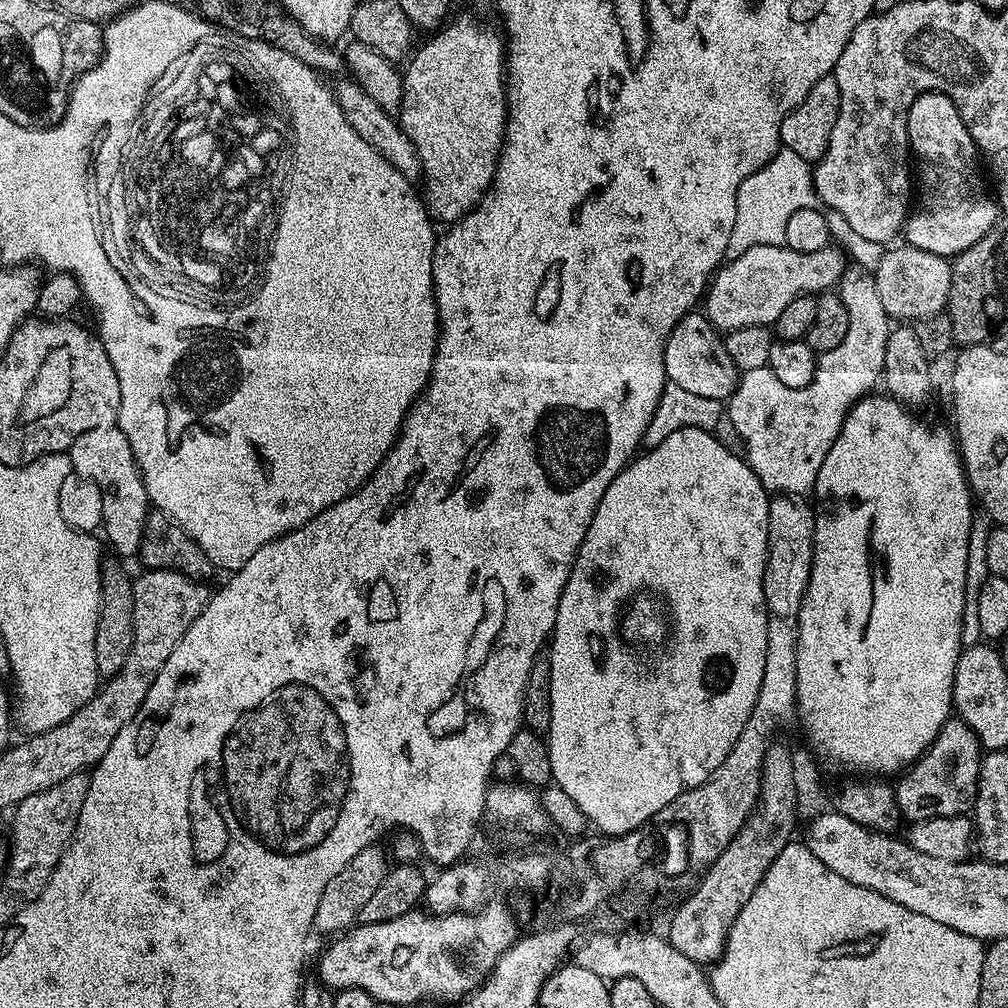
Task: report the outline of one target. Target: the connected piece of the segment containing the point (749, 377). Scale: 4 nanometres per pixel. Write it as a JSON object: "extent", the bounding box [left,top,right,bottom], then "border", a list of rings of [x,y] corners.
{"extent":[726,346,859,496],"border":[[[836,346],[817,355],[815,376],[804,387],[782,386],[782,382],[767,370],[743,373],[734,394],[726,401],[726,407],[728,420],[744,443],[743,455],[754,474],[758,474],[764,489],[769,494],[804,496],[814,482],[819,481],[830,448],[837,441],[838,434],[843,432],[845,418],[851,415],[853,405],[859,400],[856,394],[856,352]]]}

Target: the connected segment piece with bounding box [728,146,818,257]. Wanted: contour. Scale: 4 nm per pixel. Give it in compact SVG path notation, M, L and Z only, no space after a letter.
M779 147L776 153L754 174L750 174L738 186L734 211L734 230L730 230L728 256L741 256L754 246L781 246L786 238L786 222L790 222L790 214L794 210L815 208L816 187L812 185L813 169L809 161L798 158L794 150Z

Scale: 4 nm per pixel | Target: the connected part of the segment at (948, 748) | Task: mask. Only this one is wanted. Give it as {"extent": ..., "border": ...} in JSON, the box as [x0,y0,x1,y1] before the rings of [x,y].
{"extent":[894,718,982,821],"border":[[[950,718],[943,730],[934,738],[928,751],[899,777],[894,784],[894,803],[900,807],[900,815],[905,821],[929,820],[935,816],[963,816],[975,805],[976,787],[980,781],[982,749],[974,730],[959,718]]]}

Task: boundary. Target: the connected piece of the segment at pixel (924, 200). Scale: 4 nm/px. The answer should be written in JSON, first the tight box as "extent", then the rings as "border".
{"extent":[902,92,1002,258],"border":[[[927,92],[922,94],[918,98],[914,98],[914,102],[910,106],[908,111],[908,147],[910,149],[911,155],[920,163],[920,172],[918,168],[918,200],[920,196],[920,209],[913,211],[909,215],[903,229],[902,236],[907,243],[912,244],[918,250],[928,250],[930,254],[938,254],[945,258],[954,258],[962,250],[966,250],[970,246],[974,246],[974,242],[978,242],[978,238],[982,238],[989,230],[996,225],[997,220],[1000,219],[1002,212],[998,207],[997,201],[995,199],[989,198],[989,200],[979,200],[978,197],[972,193],[972,188],[968,183],[972,180],[972,175],[976,172],[976,160],[978,164],[978,153],[976,151],[976,144],[970,138],[970,134],[966,130],[966,126],[962,122],[962,118],[958,114],[958,110],[954,106],[954,102],[946,94],[941,92]]]}

